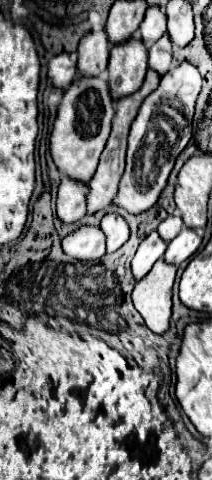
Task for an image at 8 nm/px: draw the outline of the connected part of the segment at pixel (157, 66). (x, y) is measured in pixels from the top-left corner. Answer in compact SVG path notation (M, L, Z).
M163 34L151 48L149 48L149 68L157 70L159 76L169 72L173 66L173 50L171 40L167 34Z

